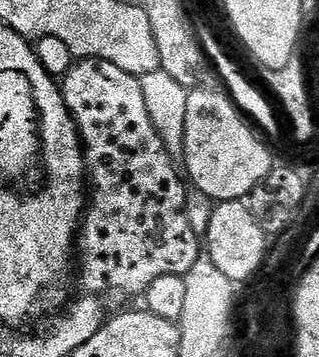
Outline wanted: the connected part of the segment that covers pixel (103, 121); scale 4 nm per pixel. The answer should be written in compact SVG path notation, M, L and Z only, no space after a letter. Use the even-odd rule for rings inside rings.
M82 58L72 64L74 66L66 72L65 79L60 79L59 85L63 100L81 134L89 189L79 231L81 286L85 289L82 291L100 296L141 296L147 288L151 288L153 281L159 280L159 276L184 278L203 256L202 239L195 228L191 228L191 220L185 211L187 182L178 163L167 152L163 136L159 136L159 132L155 132L155 124L151 124L141 79L102 58Z

